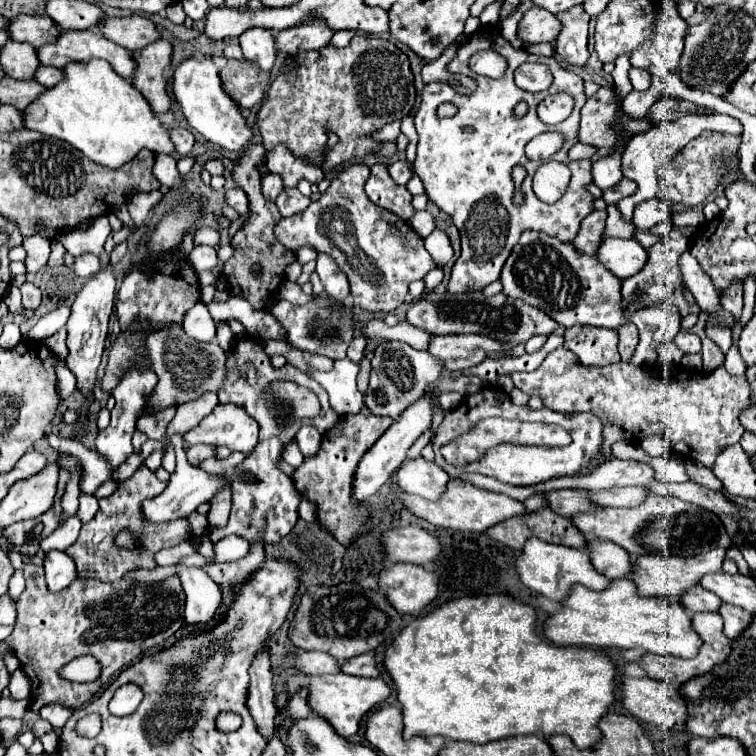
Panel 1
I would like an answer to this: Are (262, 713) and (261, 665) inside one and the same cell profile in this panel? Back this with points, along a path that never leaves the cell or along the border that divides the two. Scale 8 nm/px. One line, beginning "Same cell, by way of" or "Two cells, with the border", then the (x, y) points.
Same cell, by way of (266, 712)

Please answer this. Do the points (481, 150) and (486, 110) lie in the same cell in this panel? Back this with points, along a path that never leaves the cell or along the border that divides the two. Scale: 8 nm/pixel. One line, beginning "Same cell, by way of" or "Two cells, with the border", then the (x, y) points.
Same cell, by way of (483, 130)

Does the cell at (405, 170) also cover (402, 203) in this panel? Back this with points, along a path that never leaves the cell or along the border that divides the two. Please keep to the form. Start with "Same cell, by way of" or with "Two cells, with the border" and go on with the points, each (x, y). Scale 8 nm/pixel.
Two cells, with the border (387, 166), (388, 172), (390, 173), (392, 180), (396, 182), (397, 185), (406, 185)

